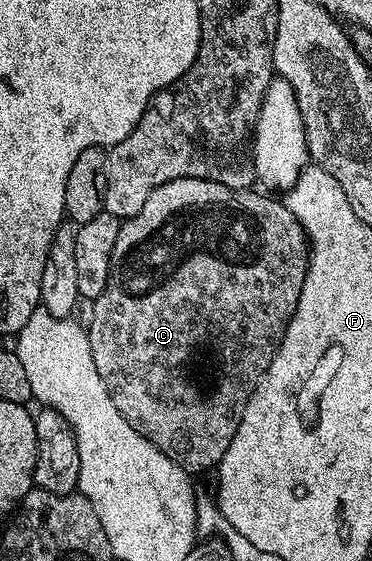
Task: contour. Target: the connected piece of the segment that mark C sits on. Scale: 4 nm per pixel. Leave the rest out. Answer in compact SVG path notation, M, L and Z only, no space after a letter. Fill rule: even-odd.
M171 179L171 183L163 183L147 195L147 203L143 203L139 215L122 220L119 239L115 239L115 251L111 251L111 271L107 275L107 287L103 287L103 295L99 295L91 303L93 318L87 321L87 332L91 343L91 359L95 359L95 371L99 371L99 379L103 379L103 387L107 387L107 395L111 395L111 403L119 407L119 415L143 435L167 459L179 463L191 475L198 475L204 469L212 470L223 459L227 447L231 447L231 439L241 422L241 416L249 396L255 391L261 376L267 371L271 359L281 346L283 335L289 326L289 320L295 315L295 307L299 303L299 295L303 291L305 273L309 270L309 246L305 236L305 228L298 223L295 215L285 206L284 200L266 195L264 192L248 189L232 189L223 187L223 183L215 183L211 179ZM200 349L206 349L217 356L221 364L221 374L217 377L217 394L213 401L201 401L201 393L189 374L185 364Z

